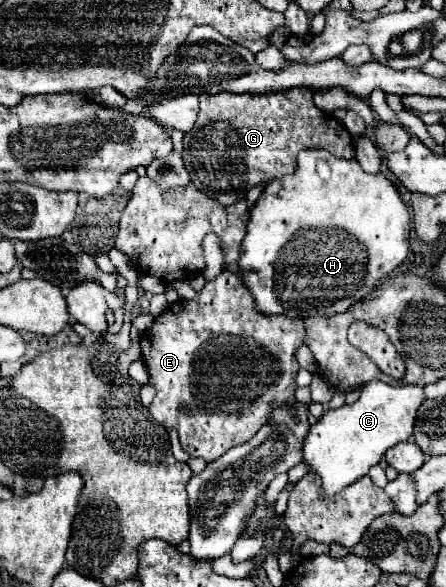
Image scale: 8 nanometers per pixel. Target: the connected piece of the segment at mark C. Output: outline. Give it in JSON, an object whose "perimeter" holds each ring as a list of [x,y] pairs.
{"perimeter":[[[373,379],[371,383],[365,383],[361,397],[353,405],[325,411],[321,421],[311,425],[303,445],[303,461],[321,477],[323,495],[331,497],[339,493],[345,485],[367,475],[387,449],[407,441],[413,435],[415,415],[423,399],[423,385],[391,387]]]}

